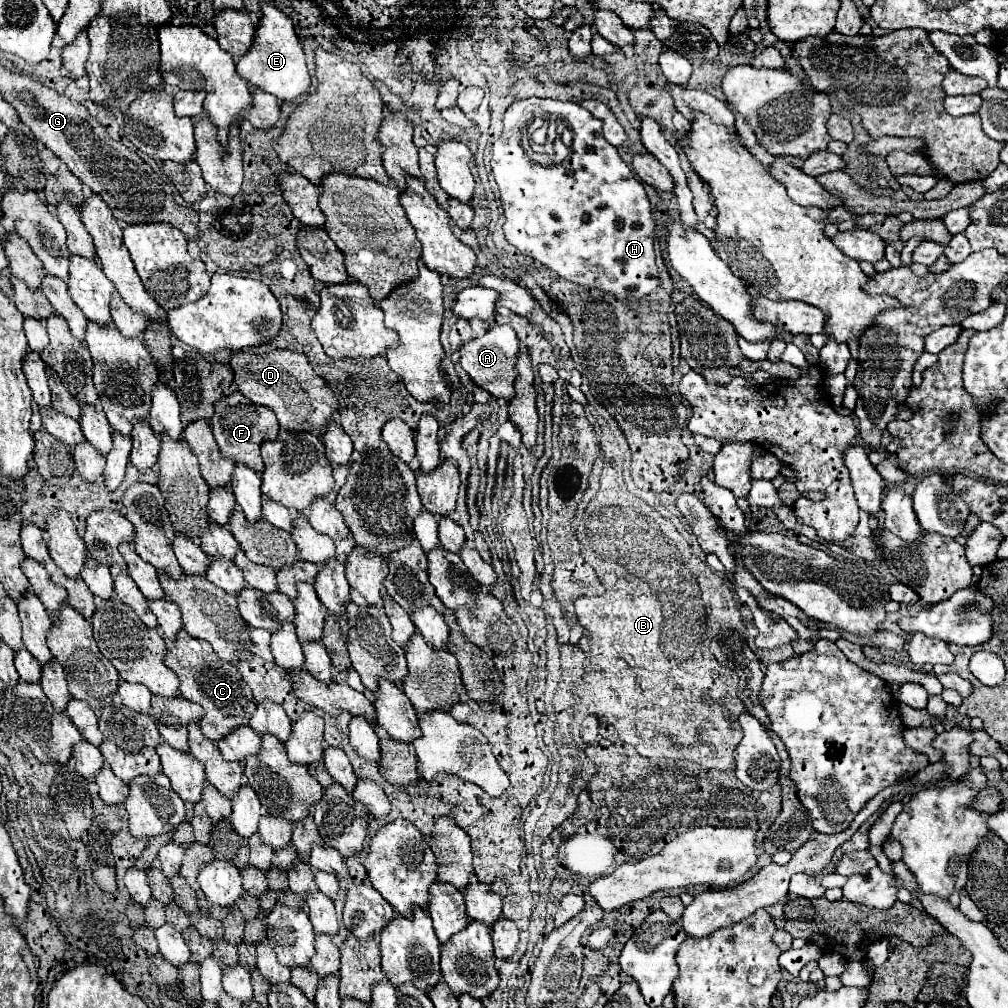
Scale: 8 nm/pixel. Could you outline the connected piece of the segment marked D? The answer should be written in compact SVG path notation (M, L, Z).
M273 350L267 354L247 354L237 352L229 362L235 384L243 396L247 396L255 404L293 404L293 428L301 428L301 432L313 432L323 436L327 430L327 422L335 420L339 414L337 396L327 388L325 380L315 374L309 360L301 352L291 350Z

